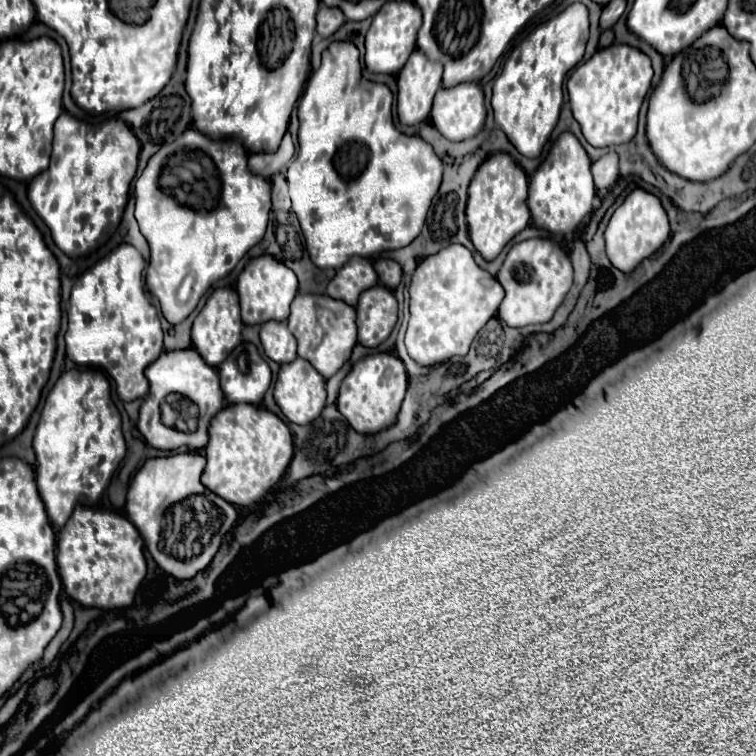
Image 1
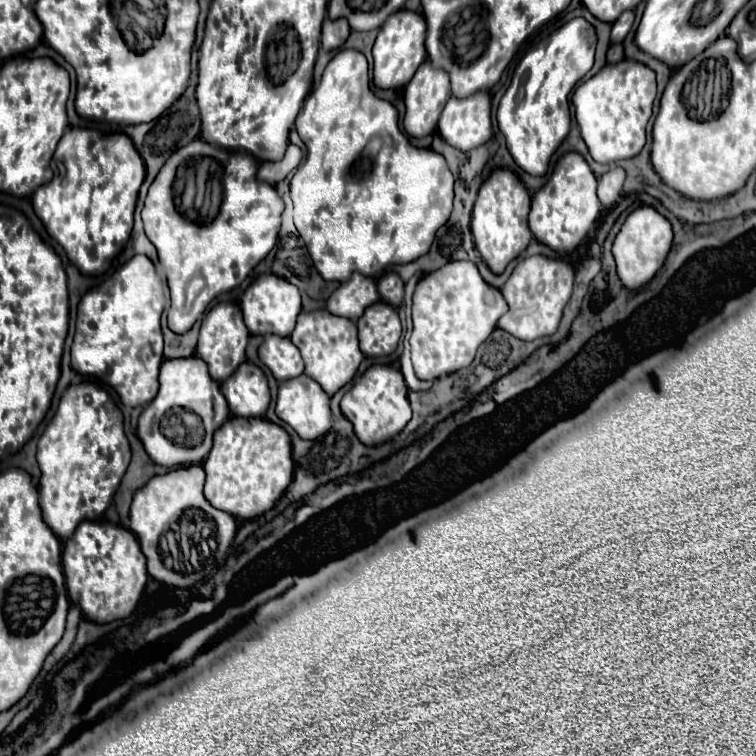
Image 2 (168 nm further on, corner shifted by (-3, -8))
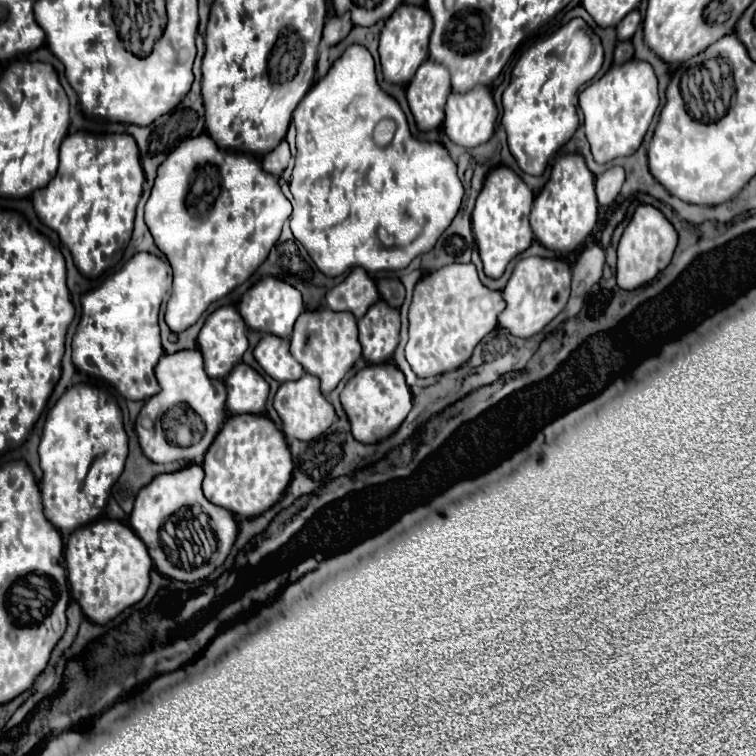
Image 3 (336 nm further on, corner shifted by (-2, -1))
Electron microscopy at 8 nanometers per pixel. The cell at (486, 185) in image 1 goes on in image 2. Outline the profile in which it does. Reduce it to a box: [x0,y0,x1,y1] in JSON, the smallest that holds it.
[471,168,531,274]

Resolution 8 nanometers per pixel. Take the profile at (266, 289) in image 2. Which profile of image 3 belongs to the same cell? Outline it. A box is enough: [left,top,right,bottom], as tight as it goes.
[238,277,304,339]

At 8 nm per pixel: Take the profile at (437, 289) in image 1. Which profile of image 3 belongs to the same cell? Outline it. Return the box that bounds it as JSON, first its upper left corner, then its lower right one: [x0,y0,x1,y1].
[406,263,506,377]

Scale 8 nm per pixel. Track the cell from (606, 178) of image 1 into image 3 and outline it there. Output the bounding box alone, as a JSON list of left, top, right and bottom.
[596,167,624,205]

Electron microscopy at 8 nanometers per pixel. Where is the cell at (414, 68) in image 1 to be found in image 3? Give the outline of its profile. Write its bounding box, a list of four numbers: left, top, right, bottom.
[408,59,450,131]

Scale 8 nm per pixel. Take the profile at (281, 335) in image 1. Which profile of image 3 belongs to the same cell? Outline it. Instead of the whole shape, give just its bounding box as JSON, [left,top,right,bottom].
[254,335,304,383]

